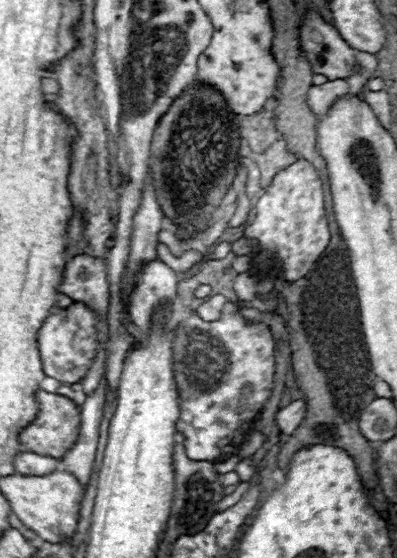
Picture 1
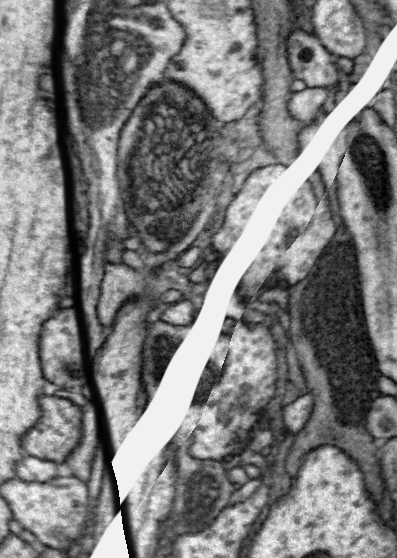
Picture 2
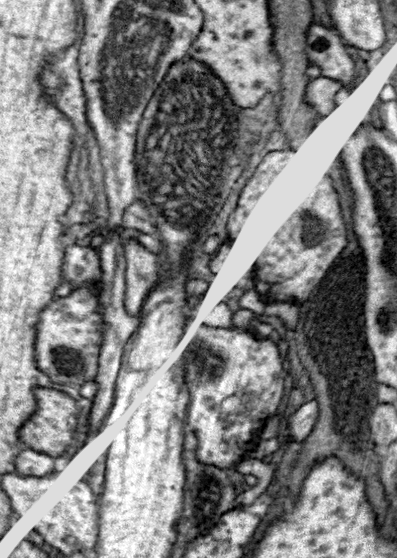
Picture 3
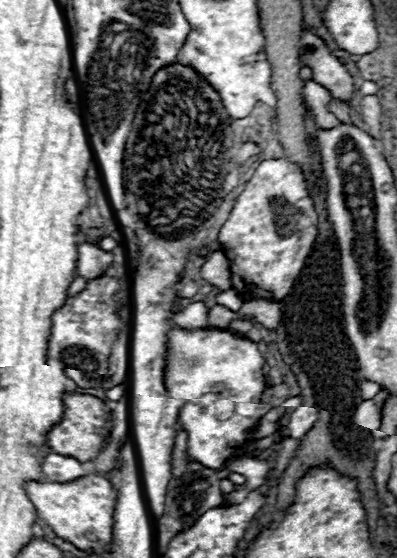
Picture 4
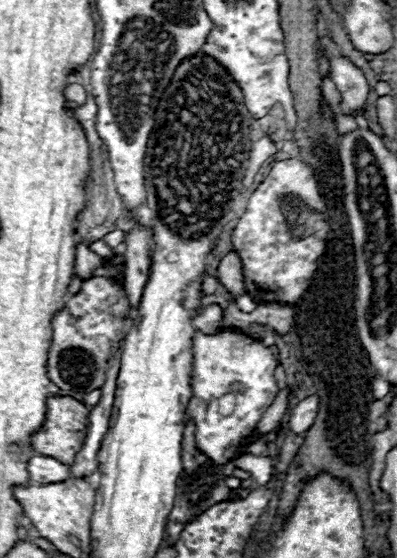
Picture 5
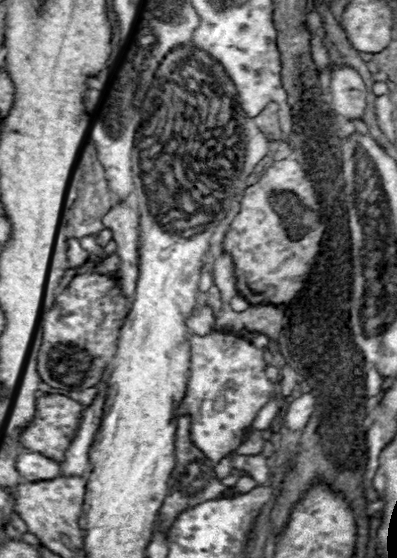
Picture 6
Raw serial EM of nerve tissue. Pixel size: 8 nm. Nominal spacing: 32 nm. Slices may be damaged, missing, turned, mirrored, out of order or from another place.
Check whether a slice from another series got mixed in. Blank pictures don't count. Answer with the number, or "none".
none

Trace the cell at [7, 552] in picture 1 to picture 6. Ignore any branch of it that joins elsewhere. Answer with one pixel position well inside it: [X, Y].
[16, 555]

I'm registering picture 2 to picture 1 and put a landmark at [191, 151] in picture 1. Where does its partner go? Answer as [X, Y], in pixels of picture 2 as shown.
[162, 160]

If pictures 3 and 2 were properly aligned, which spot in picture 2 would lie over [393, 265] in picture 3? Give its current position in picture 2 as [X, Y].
[385, 250]

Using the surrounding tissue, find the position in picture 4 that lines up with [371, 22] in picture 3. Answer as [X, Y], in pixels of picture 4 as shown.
[362, 25]

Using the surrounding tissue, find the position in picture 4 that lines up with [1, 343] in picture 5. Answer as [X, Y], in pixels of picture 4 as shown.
[1, 340]

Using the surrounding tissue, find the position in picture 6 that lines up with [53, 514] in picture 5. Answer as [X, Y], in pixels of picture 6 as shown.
[41, 511]

